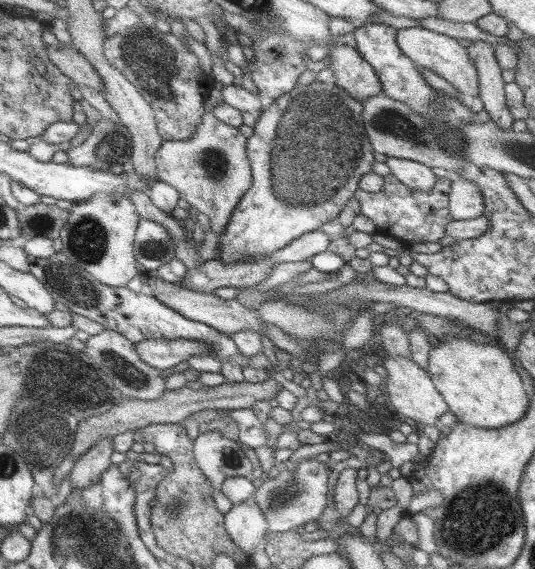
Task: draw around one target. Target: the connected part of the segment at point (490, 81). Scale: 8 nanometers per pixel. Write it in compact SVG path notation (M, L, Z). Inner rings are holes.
M476 41L466 48L478 73L479 99L485 111L499 127L511 128L515 119L506 106L506 83L501 77L502 69L496 60L494 47L487 42Z

